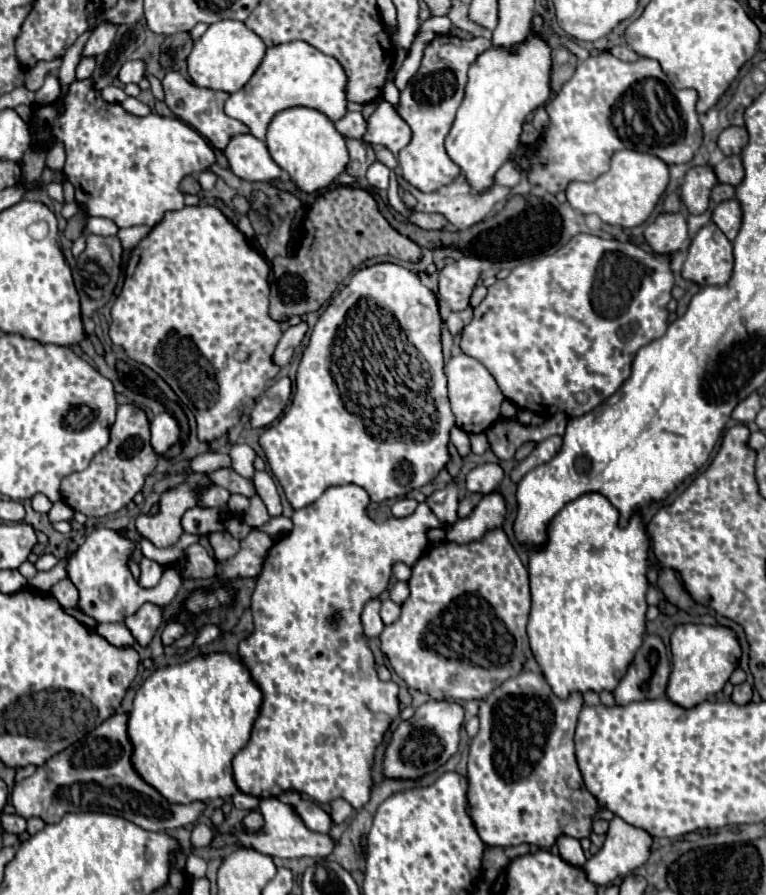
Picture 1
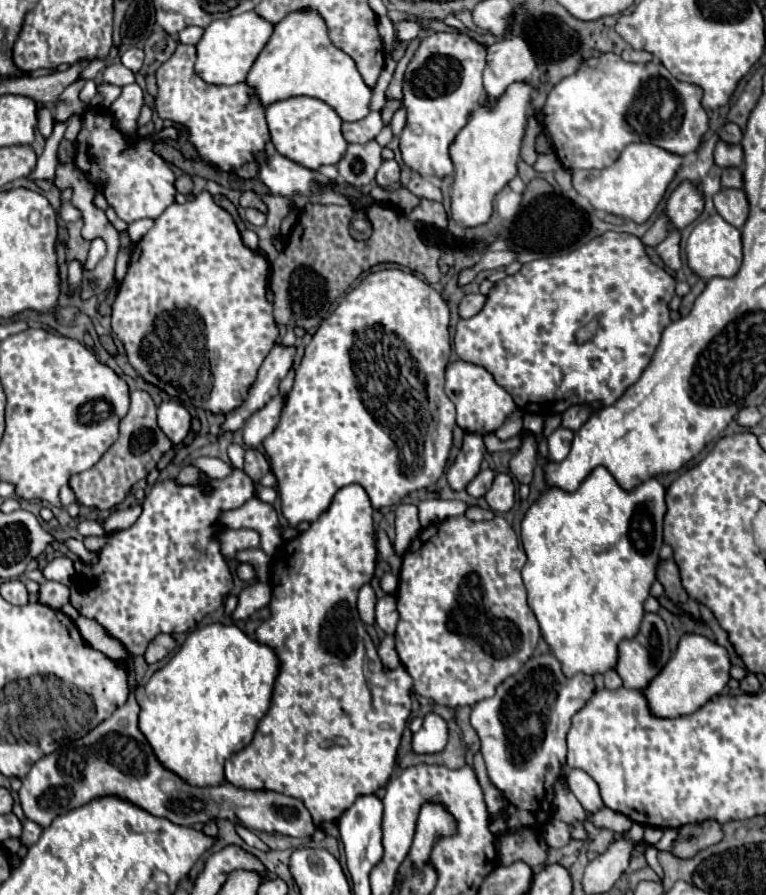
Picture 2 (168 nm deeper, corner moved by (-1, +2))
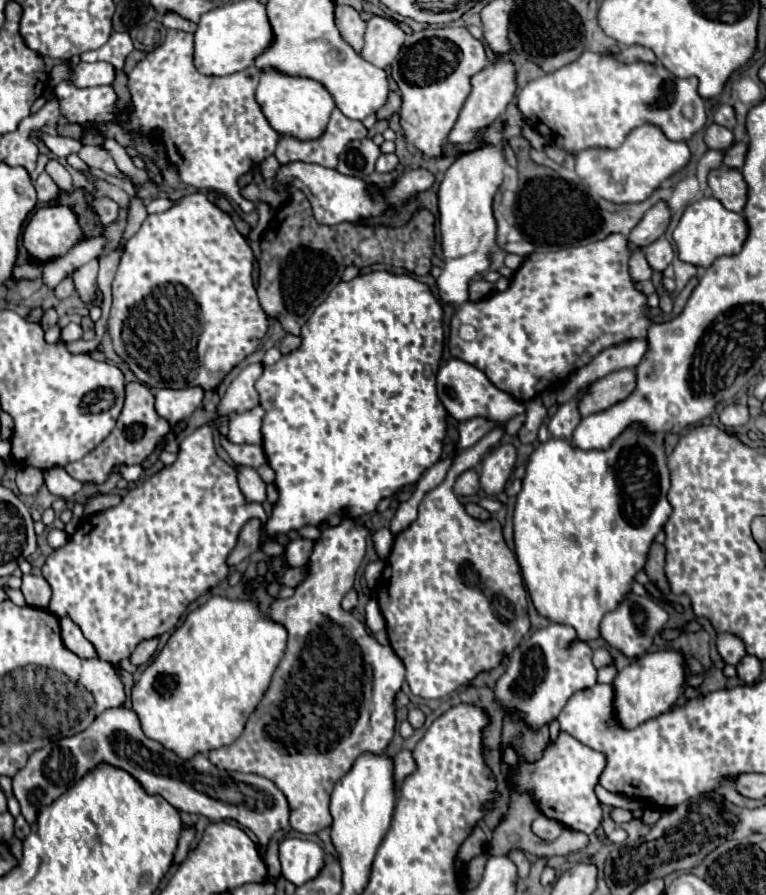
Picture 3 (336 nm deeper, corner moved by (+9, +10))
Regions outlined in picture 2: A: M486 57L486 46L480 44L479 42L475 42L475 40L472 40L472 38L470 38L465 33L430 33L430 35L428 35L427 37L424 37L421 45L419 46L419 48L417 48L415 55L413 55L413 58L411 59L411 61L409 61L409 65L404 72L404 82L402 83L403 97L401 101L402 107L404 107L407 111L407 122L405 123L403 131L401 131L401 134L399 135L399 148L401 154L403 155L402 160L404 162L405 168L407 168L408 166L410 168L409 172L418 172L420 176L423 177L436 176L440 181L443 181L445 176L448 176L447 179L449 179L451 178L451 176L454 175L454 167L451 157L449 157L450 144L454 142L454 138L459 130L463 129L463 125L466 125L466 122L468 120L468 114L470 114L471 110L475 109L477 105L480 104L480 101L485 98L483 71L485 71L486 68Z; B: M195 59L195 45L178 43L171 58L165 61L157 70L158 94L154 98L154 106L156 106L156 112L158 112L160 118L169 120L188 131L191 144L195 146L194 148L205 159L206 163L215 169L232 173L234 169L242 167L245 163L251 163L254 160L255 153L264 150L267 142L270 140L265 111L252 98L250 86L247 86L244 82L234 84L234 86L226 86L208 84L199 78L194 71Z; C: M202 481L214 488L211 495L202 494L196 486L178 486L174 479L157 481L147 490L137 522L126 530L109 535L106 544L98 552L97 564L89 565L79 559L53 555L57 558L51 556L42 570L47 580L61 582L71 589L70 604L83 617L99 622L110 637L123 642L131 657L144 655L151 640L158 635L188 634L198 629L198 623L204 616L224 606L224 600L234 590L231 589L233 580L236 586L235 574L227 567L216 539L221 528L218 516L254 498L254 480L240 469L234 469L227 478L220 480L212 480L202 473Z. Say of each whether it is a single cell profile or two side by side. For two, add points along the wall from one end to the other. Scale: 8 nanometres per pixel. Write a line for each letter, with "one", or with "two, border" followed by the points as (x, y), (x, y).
A: one
B: one
C: one

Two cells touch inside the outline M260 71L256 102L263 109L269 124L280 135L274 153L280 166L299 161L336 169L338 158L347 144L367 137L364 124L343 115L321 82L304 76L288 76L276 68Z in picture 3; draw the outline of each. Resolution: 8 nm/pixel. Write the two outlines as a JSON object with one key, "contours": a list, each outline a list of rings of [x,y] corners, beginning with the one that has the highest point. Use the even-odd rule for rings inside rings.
{"contours":[[[[276,68],[260,70],[260,81],[256,89],[256,102],[272,128],[280,136],[293,136],[299,140],[319,138],[329,122],[335,101],[330,92],[317,80],[304,76],[288,76]]],[[[334,108],[330,116],[329,122],[325,127],[323,134],[313,140],[299,140],[293,136],[280,136],[276,146],[274,156],[280,166],[286,166],[291,162],[306,162],[320,164],[325,168],[336,169],[338,158],[341,152],[347,147],[349,142],[356,139],[367,137],[368,131],[361,121],[350,120],[347,116],[341,113],[341,110]]]]}

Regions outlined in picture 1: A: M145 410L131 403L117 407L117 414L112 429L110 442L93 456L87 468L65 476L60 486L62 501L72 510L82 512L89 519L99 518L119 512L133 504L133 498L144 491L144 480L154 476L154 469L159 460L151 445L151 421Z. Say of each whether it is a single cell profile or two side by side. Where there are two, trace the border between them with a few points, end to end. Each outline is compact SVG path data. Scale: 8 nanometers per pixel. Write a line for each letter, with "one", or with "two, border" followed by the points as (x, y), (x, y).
A: one

